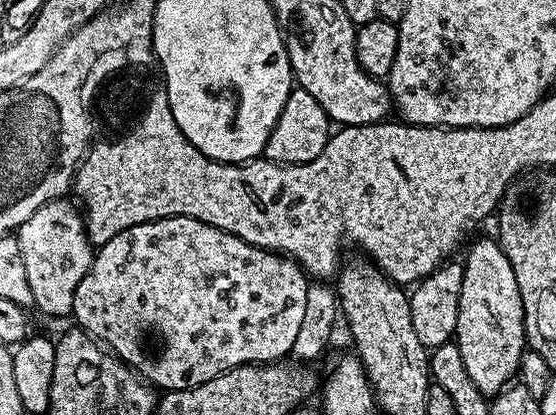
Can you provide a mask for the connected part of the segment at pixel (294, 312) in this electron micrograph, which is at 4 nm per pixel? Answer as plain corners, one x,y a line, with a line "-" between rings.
169,217
168,219
158,219
152,223
142,223
141,225
133,225
129,229
125,229
121,233
117,233
117,237
113,237
104,247
98,248
94,252
91,260
91,268
89,273
85,273
85,277
81,277
81,285
77,285
75,290
75,296
73,297
73,309
71,315
73,319
76,319
78,330
87,332
92,339
98,341
106,350
110,351
115,358
120,359
121,362
127,364
140,379
146,381
152,388
160,389
164,392
168,391
180,391
181,389
189,389
190,387
196,387
197,385
205,385
205,381
213,381
213,377
217,377
221,373
225,373
229,369
234,367
243,367
247,363
274,363
282,360
284,357
292,354
293,343
296,340
297,332
300,330
301,321
304,319
305,310
305,297
306,291
309,286
309,276
302,267
293,259
287,258
285,255
280,255
274,251
263,251
259,247
249,245
245,241
241,241
237,237
233,237
229,233
225,233
221,229
217,229
213,225
205,225
201,221
196,219
190,219
189,217

